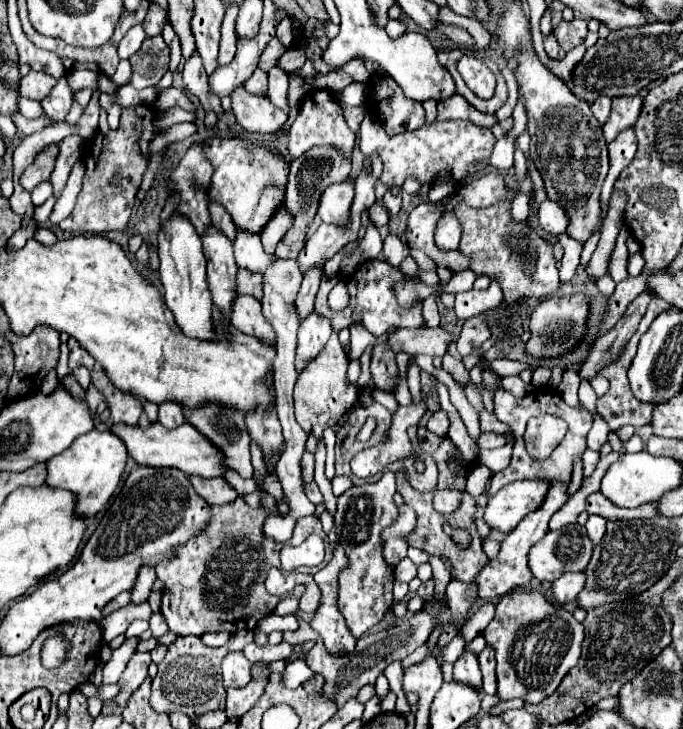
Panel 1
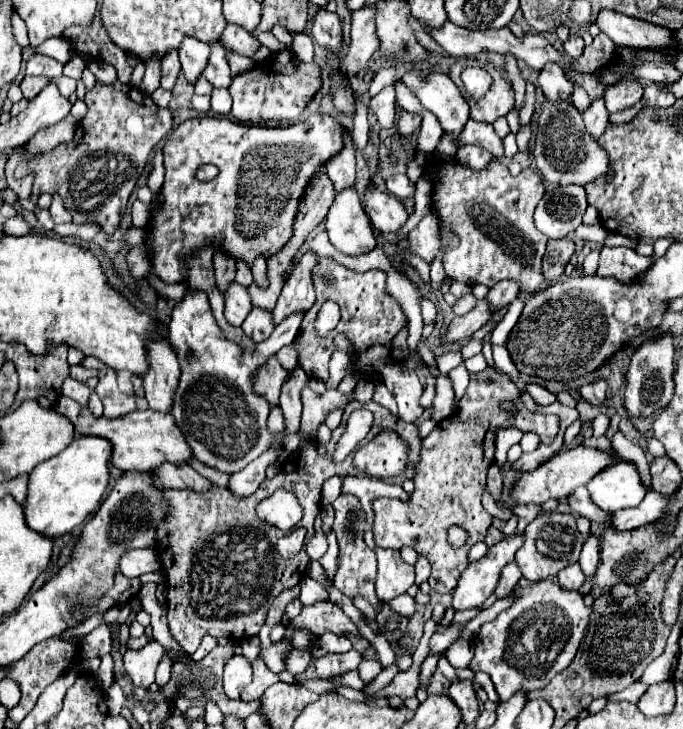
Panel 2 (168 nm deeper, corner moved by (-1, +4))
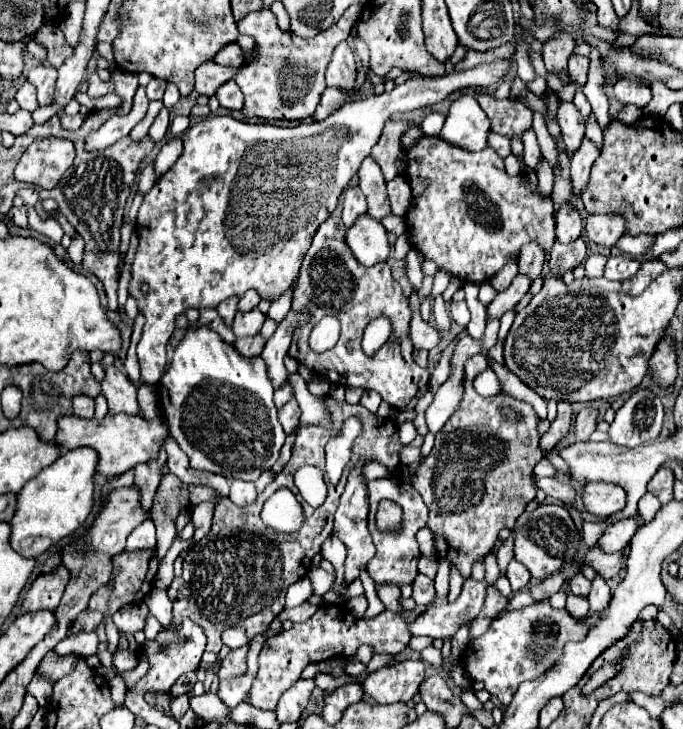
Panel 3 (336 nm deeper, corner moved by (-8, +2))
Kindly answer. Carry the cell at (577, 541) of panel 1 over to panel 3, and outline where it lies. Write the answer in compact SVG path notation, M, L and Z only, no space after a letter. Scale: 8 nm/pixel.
M542 504L534 512L524 512L516 522L516 540L514 540L514 558L522 562L532 578L544 580L546 576L552 576L566 566L570 566L576 560L576 554L580 550L582 536L578 528L574 526L570 512L562 504Z

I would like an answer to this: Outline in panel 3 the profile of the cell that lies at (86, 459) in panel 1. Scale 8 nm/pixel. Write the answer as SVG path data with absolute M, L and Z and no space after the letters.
M92 448L64 450L60 458L44 468L18 492L18 506L12 518L10 544L26 558L36 558L60 540L76 534L94 508L94 474L98 456Z

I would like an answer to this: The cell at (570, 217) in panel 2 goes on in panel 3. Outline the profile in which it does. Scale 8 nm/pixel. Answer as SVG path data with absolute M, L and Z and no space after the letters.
M568 202L560 206L560 210L554 212L554 222L556 222L556 238L562 244L570 244L582 236L584 222L582 222L580 210L574 204Z

